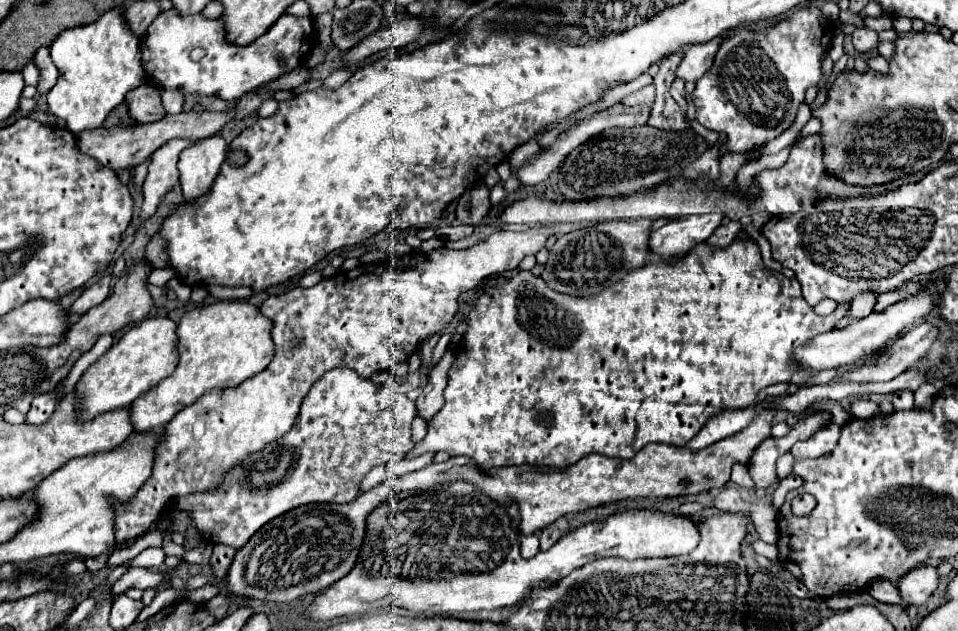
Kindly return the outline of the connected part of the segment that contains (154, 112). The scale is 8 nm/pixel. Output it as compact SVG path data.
M153 82L131 90L125 96L125 104L129 108L129 116L135 122L157 122L165 116L161 106L161 90Z

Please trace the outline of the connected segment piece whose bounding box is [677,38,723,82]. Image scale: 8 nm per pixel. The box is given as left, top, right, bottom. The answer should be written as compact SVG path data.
M713 38L713 42L707 42L705 46L691 46L677 68L677 76L697 82L697 78L701 78L709 70L709 66L713 66L713 58L717 54L717 48L721 46L721 40L723 38Z

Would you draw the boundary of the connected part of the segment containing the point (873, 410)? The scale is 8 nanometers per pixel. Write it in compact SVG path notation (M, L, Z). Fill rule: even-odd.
M861 398L861 400L853 400L849 412L853 416L857 416L857 418L871 418L871 416L879 414L879 406L875 402L871 402L871 400Z

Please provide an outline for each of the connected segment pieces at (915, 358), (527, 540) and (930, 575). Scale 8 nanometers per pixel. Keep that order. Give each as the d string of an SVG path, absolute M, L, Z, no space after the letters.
M923 322L897 338L889 350L877 354L871 362L863 364L861 368L847 372L845 380L855 380L855 382L887 382L901 372L909 370L915 366L931 348L931 344L937 340L939 328Z
M523 536L521 538L521 556L523 558L533 558L539 552L539 538L533 536Z
M921 566L899 578L899 594L907 606L921 606L937 590L937 572L933 566Z

